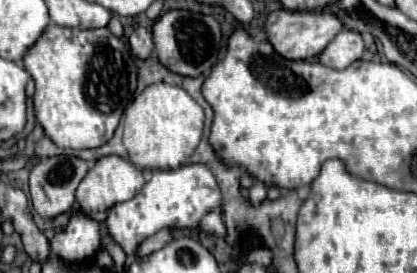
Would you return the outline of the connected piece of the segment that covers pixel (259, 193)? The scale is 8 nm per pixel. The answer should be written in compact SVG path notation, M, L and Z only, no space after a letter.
M255 183L251 189L249 189L249 199L251 199L251 203L253 205L259 205L263 199L267 197L267 187L263 185L263 183Z

